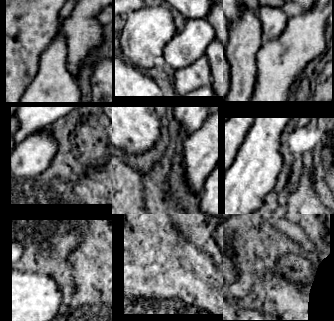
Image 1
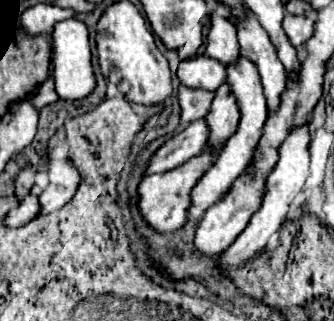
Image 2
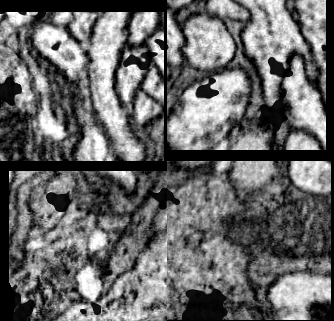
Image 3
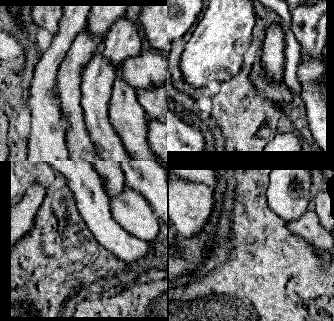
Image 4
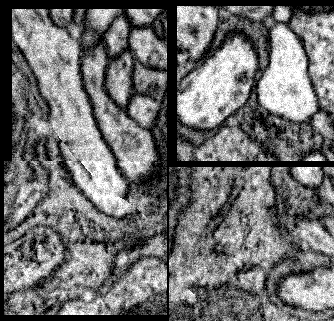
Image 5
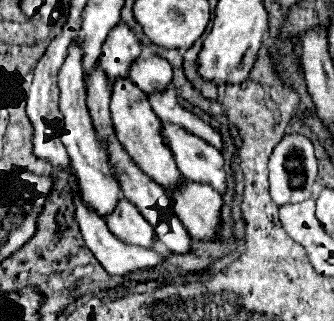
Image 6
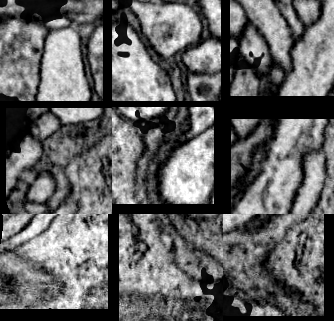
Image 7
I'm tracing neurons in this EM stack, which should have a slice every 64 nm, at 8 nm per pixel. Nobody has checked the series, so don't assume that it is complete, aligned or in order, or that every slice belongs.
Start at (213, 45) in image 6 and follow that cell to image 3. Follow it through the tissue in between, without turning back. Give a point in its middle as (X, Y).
(206, 112)

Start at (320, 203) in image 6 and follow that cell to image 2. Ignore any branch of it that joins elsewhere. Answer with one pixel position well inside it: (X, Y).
(24, 179)

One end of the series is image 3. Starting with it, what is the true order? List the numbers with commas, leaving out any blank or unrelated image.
3, 1, 5, 7, 2, 4, 6

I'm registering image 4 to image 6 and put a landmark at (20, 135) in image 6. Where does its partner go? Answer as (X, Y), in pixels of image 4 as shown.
(20, 140)

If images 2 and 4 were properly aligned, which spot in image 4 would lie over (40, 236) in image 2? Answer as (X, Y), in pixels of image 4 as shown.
(306, 254)

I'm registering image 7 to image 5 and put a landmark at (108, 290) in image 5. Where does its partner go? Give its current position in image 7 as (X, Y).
(244, 294)

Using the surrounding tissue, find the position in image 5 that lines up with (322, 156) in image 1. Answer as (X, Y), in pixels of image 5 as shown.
(26, 143)

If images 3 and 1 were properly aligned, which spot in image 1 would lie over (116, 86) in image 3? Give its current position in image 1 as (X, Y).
(231, 79)

